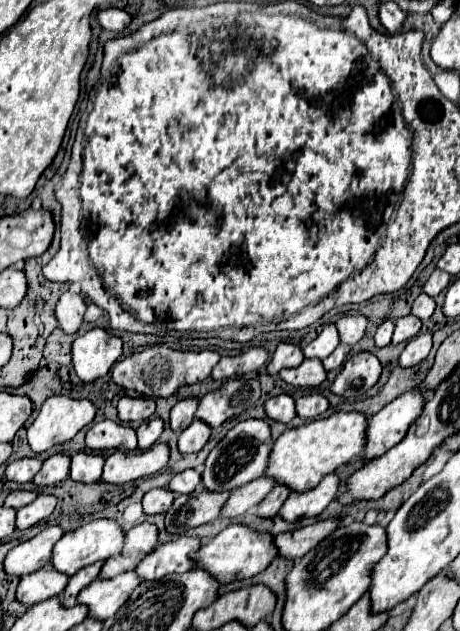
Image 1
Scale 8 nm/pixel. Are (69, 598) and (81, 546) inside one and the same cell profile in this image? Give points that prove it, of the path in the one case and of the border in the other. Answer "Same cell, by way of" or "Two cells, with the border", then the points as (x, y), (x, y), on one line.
Two cells, with the border (69, 578), (72, 578), (78, 571), (80, 571), (80, 569), (86, 568), (88, 567), (88, 565), (93, 565), (98, 561), (105, 562)

